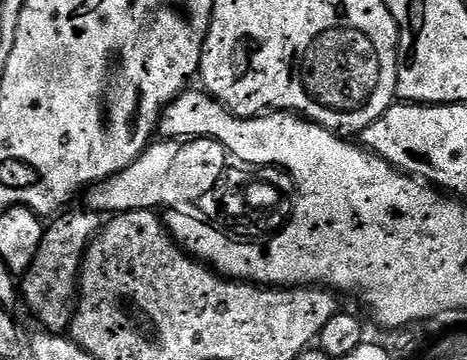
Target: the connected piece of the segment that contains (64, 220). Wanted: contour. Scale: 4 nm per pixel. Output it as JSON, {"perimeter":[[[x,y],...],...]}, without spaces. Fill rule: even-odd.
{"perimeter":[[[88,208],[79,212],[59,214],[45,229],[39,252],[30,268],[23,275],[19,286],[20,297],[29,305],[31,313],[37,317],[42,331],[64,335],[73,322],[75,307],[79,297],[79,275],[81,260],[88,250],[90,242],[97,237],[103,226],[102,215],[93,213]]]}

